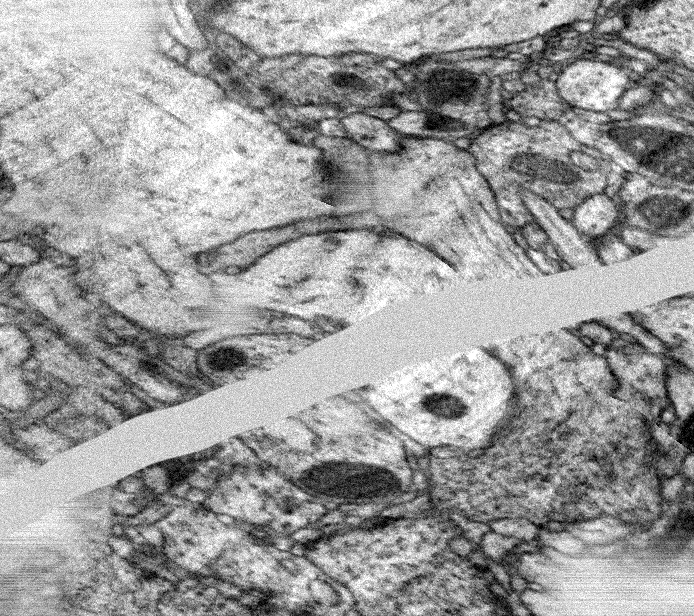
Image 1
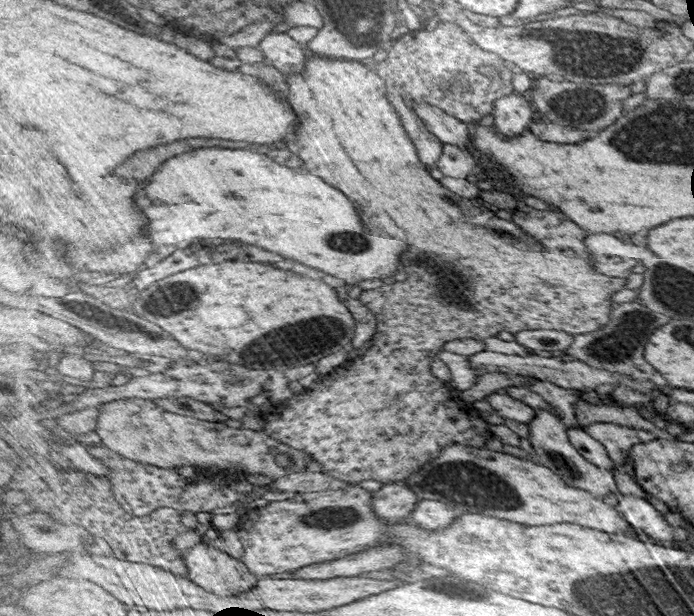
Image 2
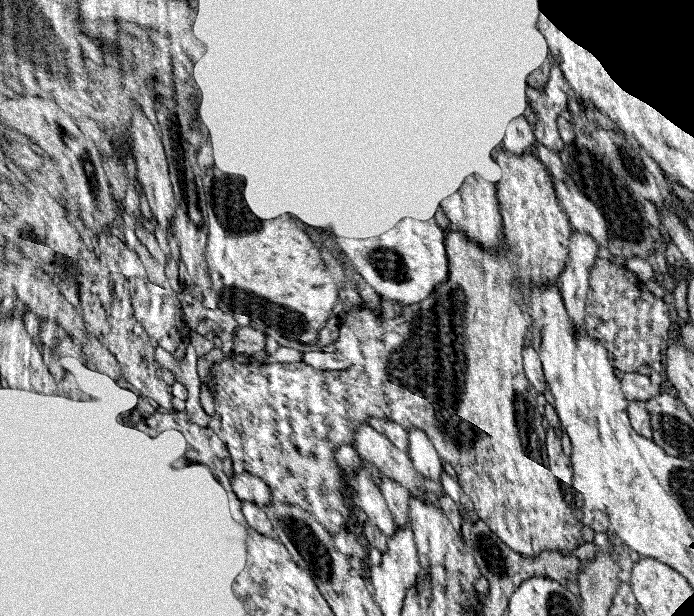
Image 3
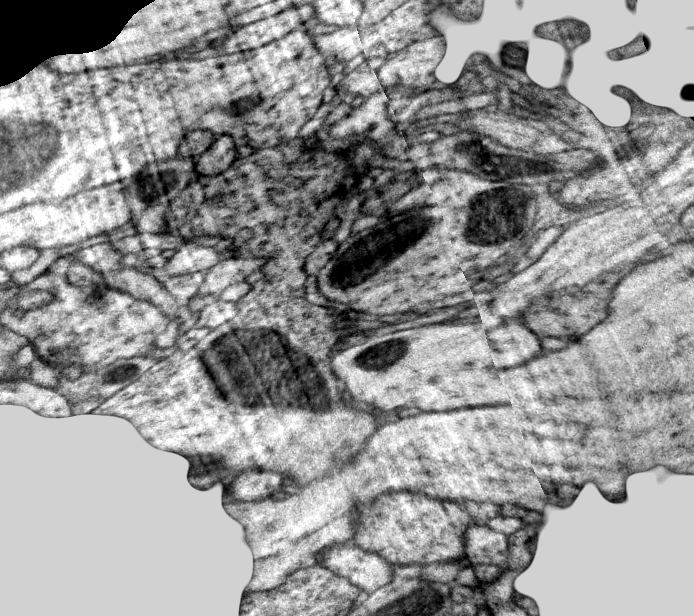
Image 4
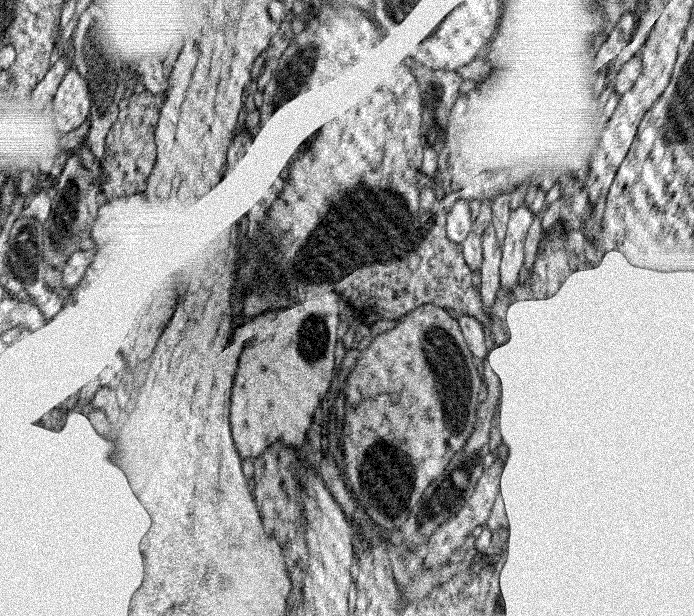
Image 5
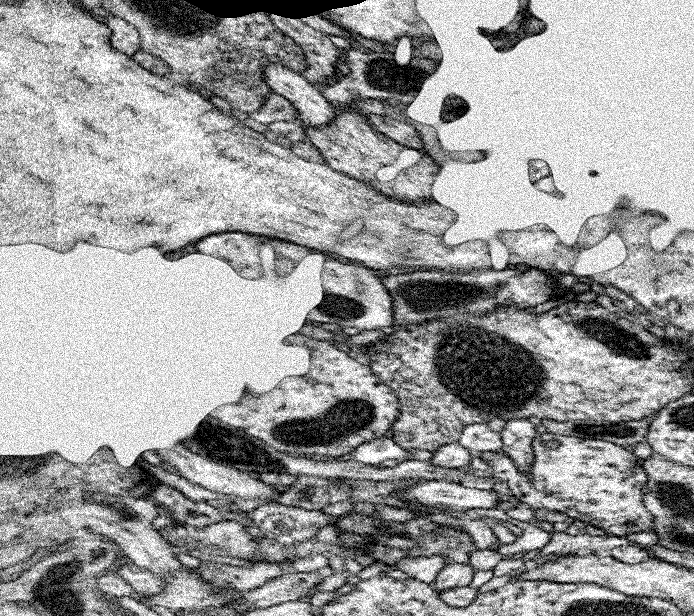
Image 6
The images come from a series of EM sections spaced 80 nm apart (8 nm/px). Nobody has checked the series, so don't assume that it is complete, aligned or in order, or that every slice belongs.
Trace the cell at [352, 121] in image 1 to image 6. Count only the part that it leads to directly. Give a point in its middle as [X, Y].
[313, 108]

